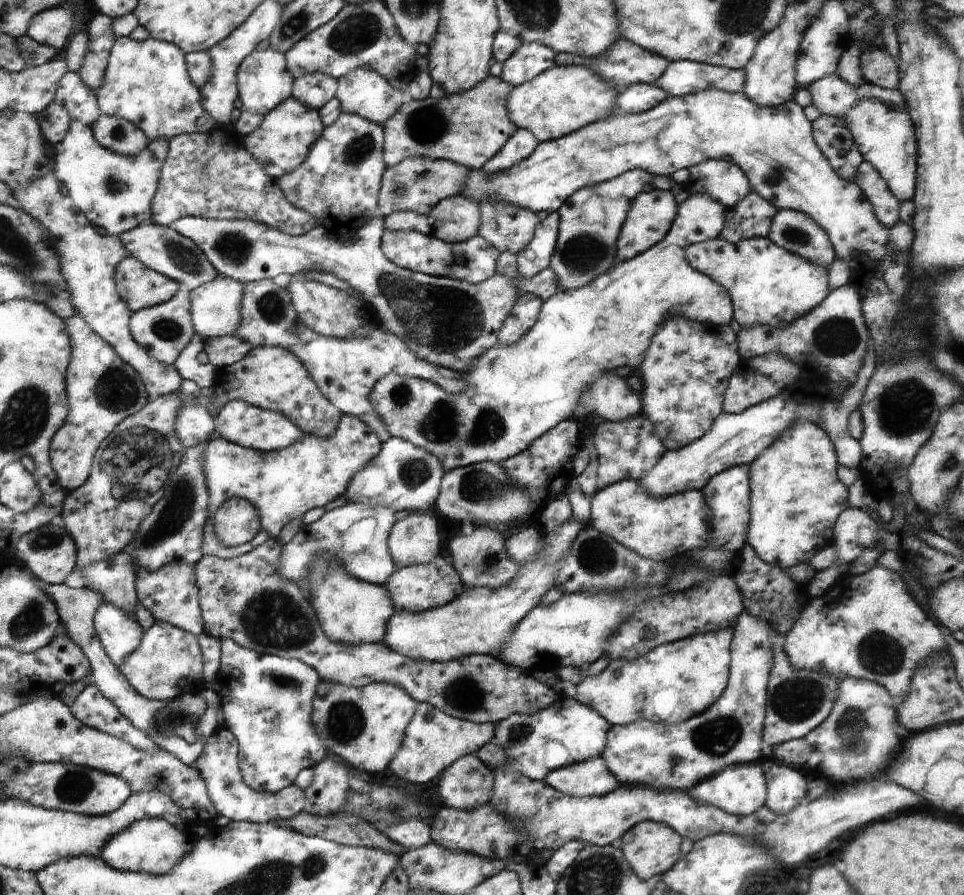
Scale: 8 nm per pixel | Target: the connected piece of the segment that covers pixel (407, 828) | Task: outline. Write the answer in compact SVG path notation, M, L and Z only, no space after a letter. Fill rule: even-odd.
M420 818L402 820L383 832L390 840L400 844L405 851L426 846L430 838L430 826L424 824Z

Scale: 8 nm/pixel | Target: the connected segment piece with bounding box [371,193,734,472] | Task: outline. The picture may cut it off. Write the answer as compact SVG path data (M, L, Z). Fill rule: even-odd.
M690 193L688 198L680 204L679 216L676 217L676 226L672 227L672 234L668 234L668 238L664 237L664 242L660 242L660 246L652 246L652 250L647 250L638 257L631 258L630 260L615 261L615 264L608 269L606 274L600 274L598 278L594 278L590 284L582 288L571 290L570 292L558 291L554 296L543 301L542 312L539 314L537 323L528 330L528 334L524 334L524 338L520 338L520 342L506 346L497 342L490 350L482 353L482 356L476 360L474 366L469 366L462 376L466 380L466 390L458 394L449 393L442 390L441 387L432 384L430 380L424 380L416 377L401 376L396 373L387 374L386 377L380 378L373 386L371 392L371 401L374 410L382 417L388 432L392 437L400 437L416 446L425 448L430 454L437 455L437 458L443 465L445 472L450 472L460 467L474 465L484 461L499 463L507 461L508 458L515 457L517 454L523 453L532 442L542 437L550 429L554 429L559 422L570 419L572 412L581 404L580 392L586 392L586 388L590 390L592 382L596 382L604 372L608 370L616 370L620 366L630 366L633 370L638 370L639 366L646 358L648 346L651 344L650 338L654 337L659 332L660 326L672 318L672 316L684 316L696 322L712 322L716 326L726 326L732 322L734 318L734 303L731 301L731 295L720 283L715 279L708 278L707 274L696 270L691 266L687 260L687 246L694 243L702 243L704 241L713 240L720 237L724 228L724 219L726 217L726 206L722 202L718 202L716 198L708 196L708 194L693 194Z

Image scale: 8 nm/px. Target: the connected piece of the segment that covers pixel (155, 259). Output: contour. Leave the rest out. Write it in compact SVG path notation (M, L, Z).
M146 222L142 226L122 234L121 238L130 255L142 260L148 268L157 270L168 275L168 278L180 282L183 288L193 291L200 288L200 286L204 286L204 284L214 282L220 276L218 268L215 268L214 264L210 262L210 258L202 248L199 248L196 241L174 230L173 226Z

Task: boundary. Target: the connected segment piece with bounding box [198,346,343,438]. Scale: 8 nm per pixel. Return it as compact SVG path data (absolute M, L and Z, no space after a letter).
M252 347L251 352L244 356L244 360L221 369L219 374L215 386L202 389L202 394L198 396L198 404L206 406L210 411L212 404L225 407L229 402L240 400L264 410L285 414L293 423L299 425L300 430L320 438L328 438L333 434L343 416L338 407L319 389L319 385L301 360L283 348Z

